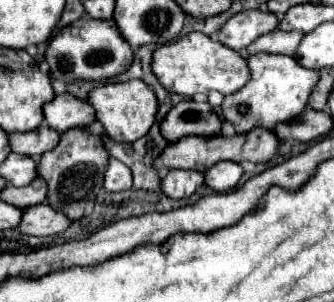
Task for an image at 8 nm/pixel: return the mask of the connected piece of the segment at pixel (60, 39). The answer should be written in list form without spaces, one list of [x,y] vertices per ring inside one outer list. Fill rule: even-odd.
[[[81,18],[65,28],[61,28],[49,42],[45,60],[49,64],[51,78],[57,80],[109,80],[125,72],[133,62],[133,52],[129,44],[119,36],[113,20],[93,20]]]

